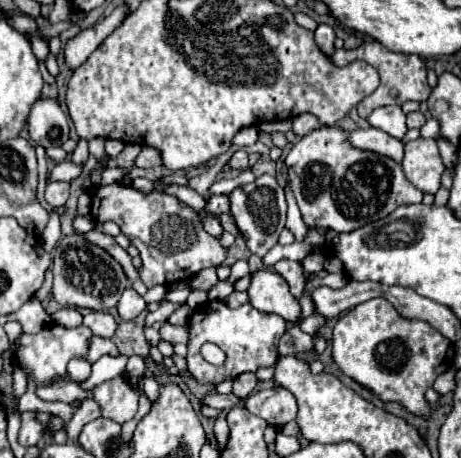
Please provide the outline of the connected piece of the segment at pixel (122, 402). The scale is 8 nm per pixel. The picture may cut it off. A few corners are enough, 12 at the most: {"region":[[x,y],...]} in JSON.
{"region":[[115,377],[93,389],[102,416],[135,417],[139,393]]}

